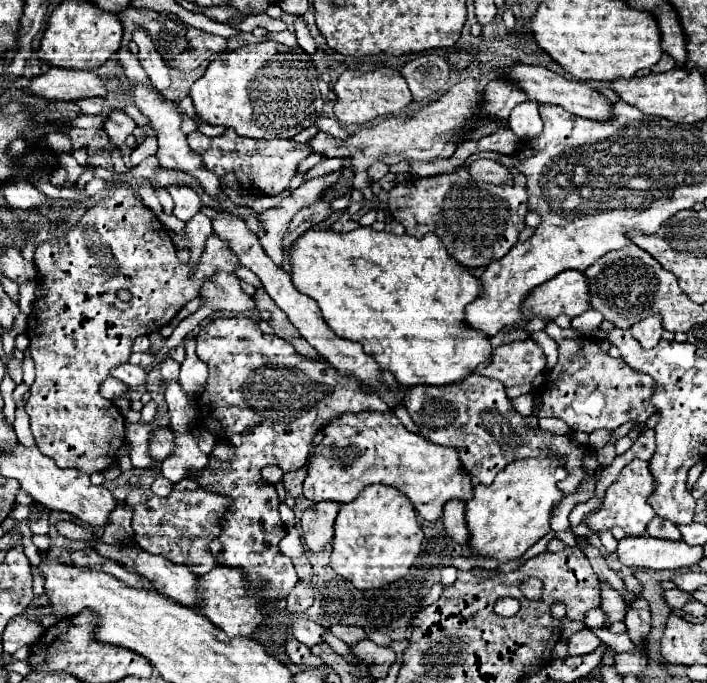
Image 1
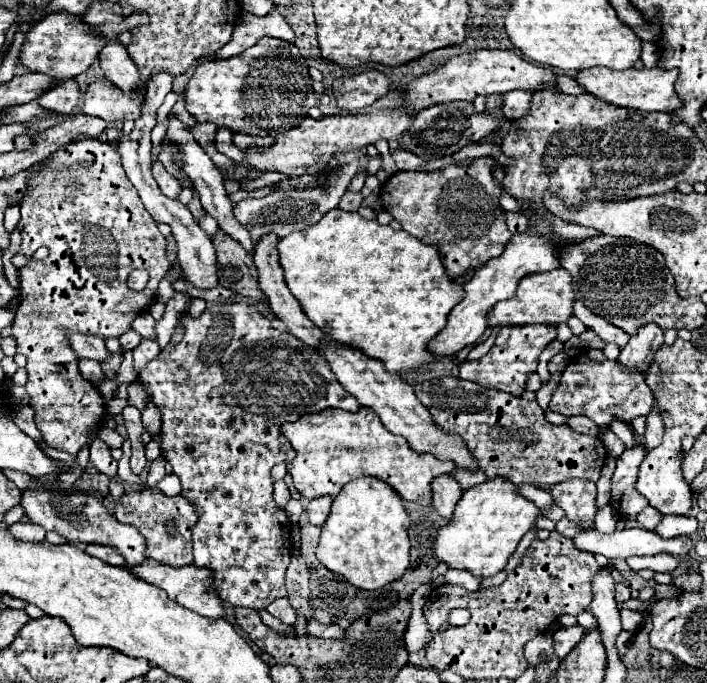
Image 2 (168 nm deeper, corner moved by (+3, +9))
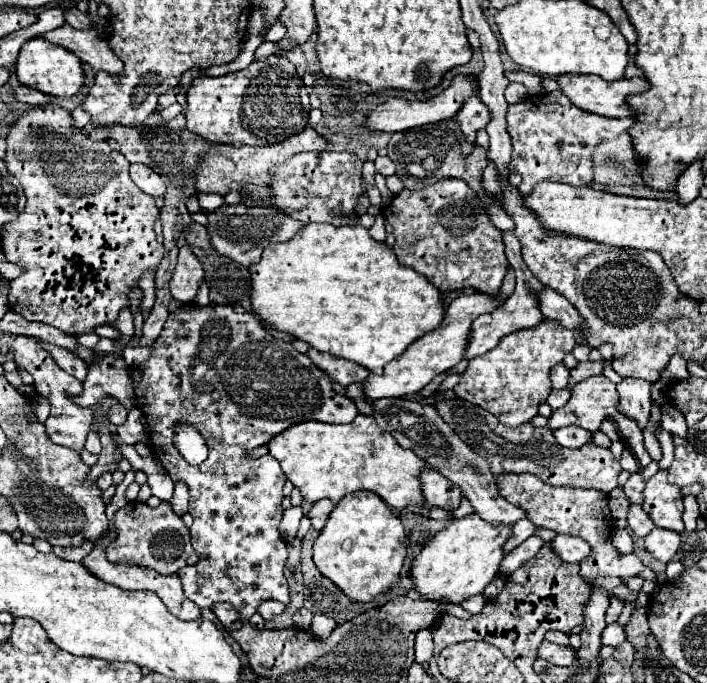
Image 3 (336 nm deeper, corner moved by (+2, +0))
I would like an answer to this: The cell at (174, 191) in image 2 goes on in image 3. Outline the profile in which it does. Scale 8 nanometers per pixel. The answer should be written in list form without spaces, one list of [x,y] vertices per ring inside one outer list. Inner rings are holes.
[[[131,164],[131,180],[137,184],[139,190],[145,194],[151,194],[153,198],[163,198],[165,194],[165,184],[163,180],[145,164]]]

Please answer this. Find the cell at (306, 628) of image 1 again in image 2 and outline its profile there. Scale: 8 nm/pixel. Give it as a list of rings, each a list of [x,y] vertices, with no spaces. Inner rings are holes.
[[[282,597],[278,601],[272,601],[272,605],[268,605],[266,611],[272,613],[274,617],[278,617],[286,625],[294,625],[296,623],[296,611],[290,607],[290,603],[288,603],[286,597]]]

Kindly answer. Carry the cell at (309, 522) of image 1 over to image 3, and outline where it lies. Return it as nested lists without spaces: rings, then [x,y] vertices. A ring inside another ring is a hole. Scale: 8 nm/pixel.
[[[319,500],[319,502],[315,502],[315,504],[311,506],[311,510],[309,510],[307,518],[311,520],[311,524],[313,524],[313,528],[315,528],[315,530],[321,530],[321,528],[325,526],[327,516],[331,514],[331,510],[333,510],[333,508],[335,508],[335,504],[333,504],[331,500]]]

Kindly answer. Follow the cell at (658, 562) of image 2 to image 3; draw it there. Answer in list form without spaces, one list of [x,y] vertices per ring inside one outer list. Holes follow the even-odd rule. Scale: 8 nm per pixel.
[[[501,474],[497,478],[497,488],[499,494],[523,508],[527,512],[527,518],[535,526],[551,528],[553,532],[561,534],[575,534],[581,536],[589,546],[591,546],[591,556],[587,556],[579,566],[581,566],[581,576],[593,578],[593,576],[637,576],[637,572],[643,570],[641,560],[637,560],[635,554],[621,556],[615,552],[611,546],[611,530],[613,530],[613,520],[611,520],[611,510],[607,504],[607,494],[601,490],[581,490],[581,488],[567,488],[567,486],[549,486],[537,480],[533,474]]]

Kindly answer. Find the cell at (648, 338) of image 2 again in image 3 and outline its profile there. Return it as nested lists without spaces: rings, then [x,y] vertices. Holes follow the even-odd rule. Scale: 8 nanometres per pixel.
[[[625,378],[619,386],[619,404],[617,410],[625,414],[627,418],[635,420],[639,430],[647,428],[649,416],[651,416],[651,386],[649,382],[641,382],[637,378]]]

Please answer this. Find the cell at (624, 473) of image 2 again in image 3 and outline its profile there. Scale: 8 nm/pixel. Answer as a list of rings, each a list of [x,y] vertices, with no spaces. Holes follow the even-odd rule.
[[[641,472],[631,474],[629,480],[627,480],[625,486],[623,486],[627,498],[629,498],[631,502],[637,502],[637,504],[643,504],[643,488],[645,488],[645,480],[643,480]]]

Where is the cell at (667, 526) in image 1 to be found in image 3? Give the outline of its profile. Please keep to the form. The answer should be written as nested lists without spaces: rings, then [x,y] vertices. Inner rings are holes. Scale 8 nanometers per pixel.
[[[631,504],[631,506],[629,506],[627,522],[629,522],[629,528],[631,528],[637,536],[641,536],[641,538],[645,538],[645,536],[653,530],[653,522],[651,522],[649,514],[645,514],[639,504]]]

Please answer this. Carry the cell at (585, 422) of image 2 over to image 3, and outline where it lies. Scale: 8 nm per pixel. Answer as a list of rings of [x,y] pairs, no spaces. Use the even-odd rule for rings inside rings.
[[[567,426],[567,428],[559,428],[553,432],[555,440],[563,446],[563,448],[581,448],[583,444],[591,442],[591,434],[587,430],[581,430],[579,426]]]

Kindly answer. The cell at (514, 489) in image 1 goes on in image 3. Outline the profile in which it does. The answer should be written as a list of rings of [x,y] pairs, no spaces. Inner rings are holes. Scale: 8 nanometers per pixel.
[[[469,514],[461,520],[453,520],[421,550],[411,562],[411,580],[423,600],[461,604],[465,598],[481,594],[485,586],[499,574],[499,562],[503,560],[503,544],[511,536],[509,526],[491,526],[477,514]]]

